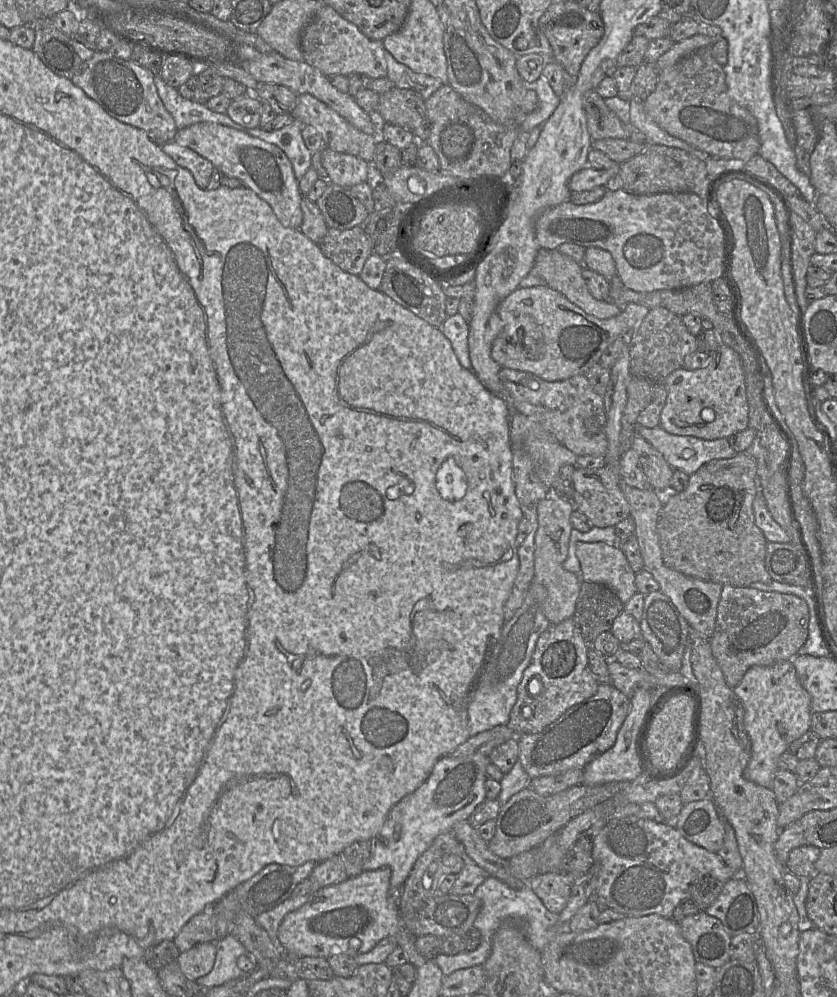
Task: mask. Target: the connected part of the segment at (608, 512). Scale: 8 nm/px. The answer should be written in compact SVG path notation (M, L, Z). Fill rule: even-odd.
M620 461L606 463L597 470L576 468L573 473L574 494L572 503L590 520L593 527L615 526L630 515L629 504L620 488Z

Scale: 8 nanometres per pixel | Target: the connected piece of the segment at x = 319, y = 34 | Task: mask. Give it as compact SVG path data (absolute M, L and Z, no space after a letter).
M324 5L303 29L300 47L304 62L326 76L362 74L372 79L387 77L383 41L367 38L356 25L340 16L331 6Z

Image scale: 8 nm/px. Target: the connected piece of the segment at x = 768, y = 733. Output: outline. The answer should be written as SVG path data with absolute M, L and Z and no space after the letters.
M792 661L751 667L733 691L744 706L745 729L752 744L751 758L743 776L772 790L779 757L788 751L793 741L810 730L810 695L799 681Z

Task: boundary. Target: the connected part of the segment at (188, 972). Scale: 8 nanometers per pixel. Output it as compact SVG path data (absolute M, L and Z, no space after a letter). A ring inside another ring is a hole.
M215 942L200 943L180 953L177 963L183 974L195 981L210 973L216 960L216 953Z

